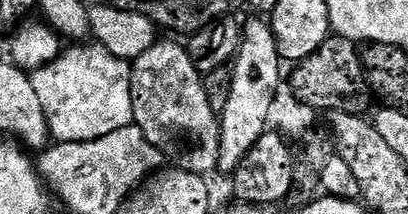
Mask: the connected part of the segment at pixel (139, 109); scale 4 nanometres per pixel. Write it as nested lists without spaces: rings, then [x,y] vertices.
[[[159,39],[154,42],[144,55],[140,55],[132,63],[130,71],[130,94],[132,95],[132,111],[134,124],[164,155],[171,166],[186,172],[209,175],[218,169],[218,152],[220,151],[220,121],[216,109],[210,106],[210,97],[206,94],[203,74],[192,63],[187,46],[177,45],[174,39]]]

